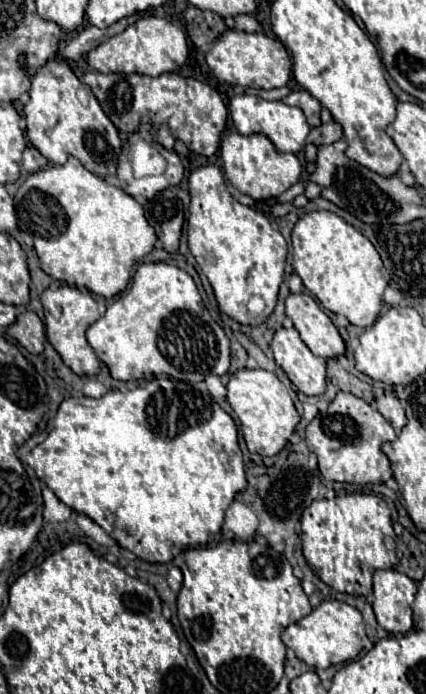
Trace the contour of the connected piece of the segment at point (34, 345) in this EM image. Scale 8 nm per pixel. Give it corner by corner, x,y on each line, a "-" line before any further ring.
30,310
20,312
16,322
6,328
6,334
32,354
40,354
44,350
44,324

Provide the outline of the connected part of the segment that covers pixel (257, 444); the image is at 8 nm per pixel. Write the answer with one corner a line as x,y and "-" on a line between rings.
281,367
275,371
238,370
230,376
228,382
228,402
236,412
242,428
242,436
250,452
260,456
276,456
296,430
300,422
300,414
292,399
298,399
292,390
292,383

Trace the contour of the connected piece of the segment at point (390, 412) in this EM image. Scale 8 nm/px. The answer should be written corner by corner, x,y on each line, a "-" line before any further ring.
382,396
382,398
376,400
376,406
378,406
378,412
394,426
394,430
400,432
402,426
406,424
406,416
404,416
404,410
402,410
398,398

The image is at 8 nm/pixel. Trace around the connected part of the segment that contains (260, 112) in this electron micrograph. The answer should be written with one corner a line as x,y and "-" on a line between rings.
238,94
232,98
230,102
230,116
234,120
234,126
240,134
250,136
250,134
264,134
272,140
274,148
278,152
300,152
304,150
310,126
302,114
302,110
294,108
294,106
286,106
282,100
278,102
270,102
270,100
262,100
258,96
248,96
248,94

